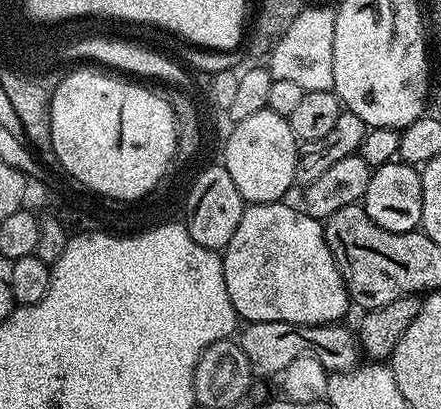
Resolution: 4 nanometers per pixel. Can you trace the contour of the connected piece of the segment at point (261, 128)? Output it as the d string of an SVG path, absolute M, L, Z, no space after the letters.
M266 108L258 111L258 115L235 122L231 128L232 134L224 141L222 164L230 171L230 179L234 179L234 187L238 187L245 202L261 205L287 198L292 185L297 184L298 156L298 142L294 131L290 131L288 118L274 115L274 111Z

